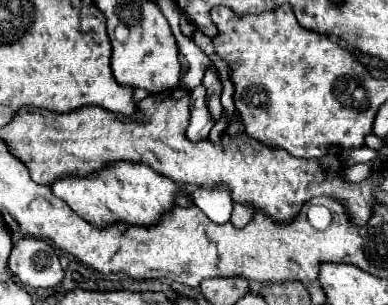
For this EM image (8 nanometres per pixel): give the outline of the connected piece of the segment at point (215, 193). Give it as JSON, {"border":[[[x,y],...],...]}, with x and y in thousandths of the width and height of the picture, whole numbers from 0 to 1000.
{"border":[[[549,610],[549,616],[508,616],[497,630],[497,662],[554,728],[580,734],[595,715],[601,662],[590,656],[585,610]]]}

